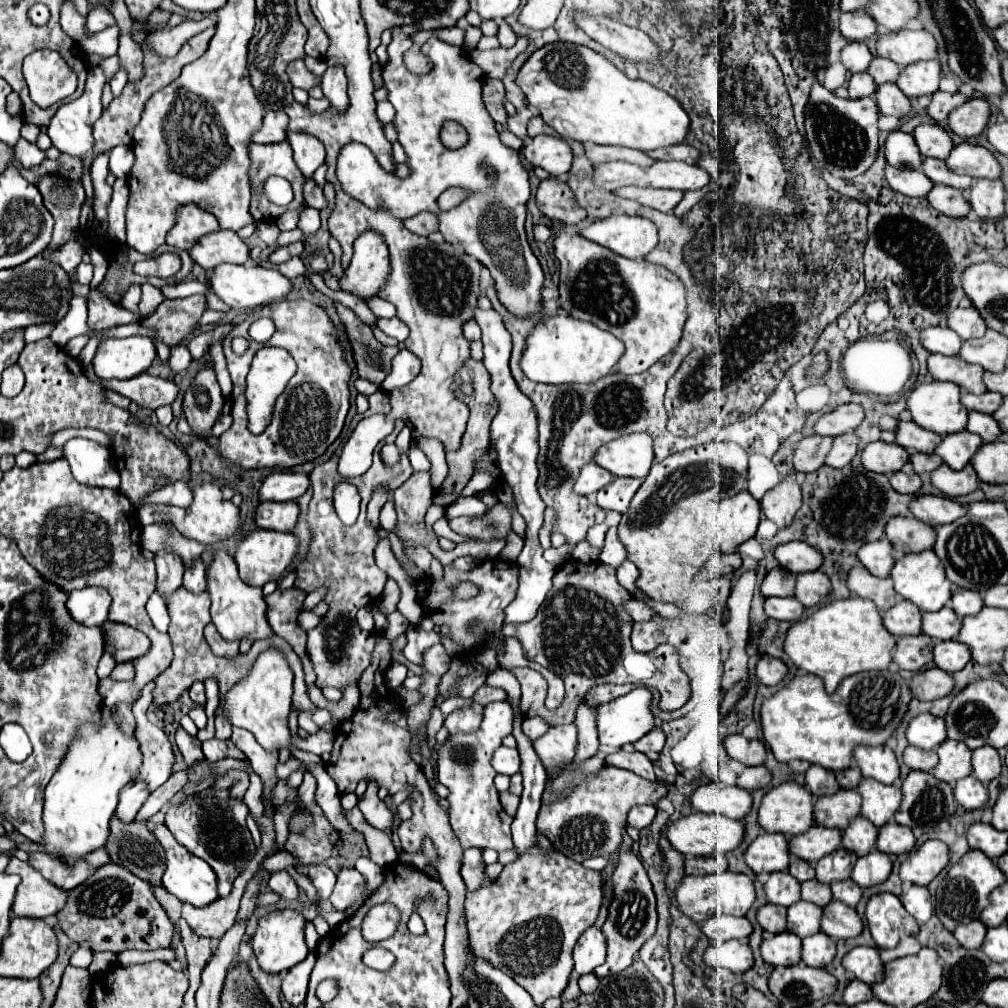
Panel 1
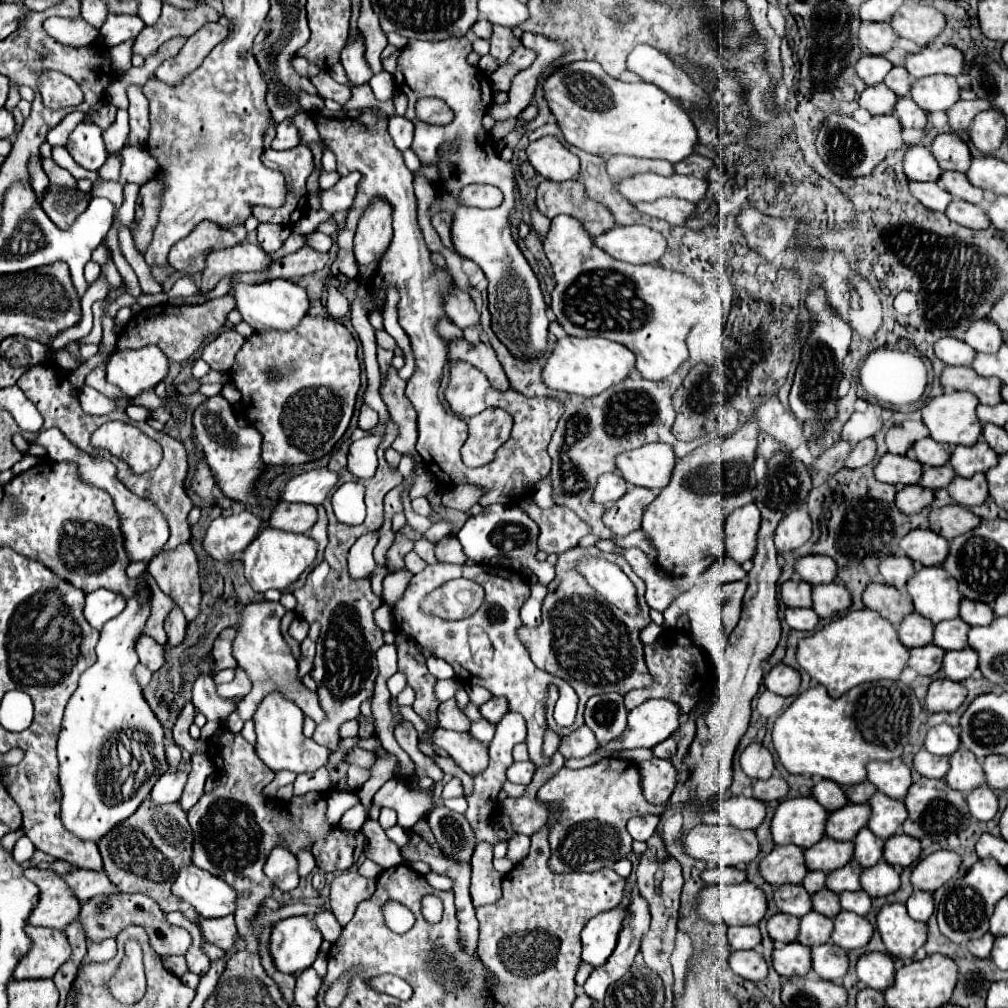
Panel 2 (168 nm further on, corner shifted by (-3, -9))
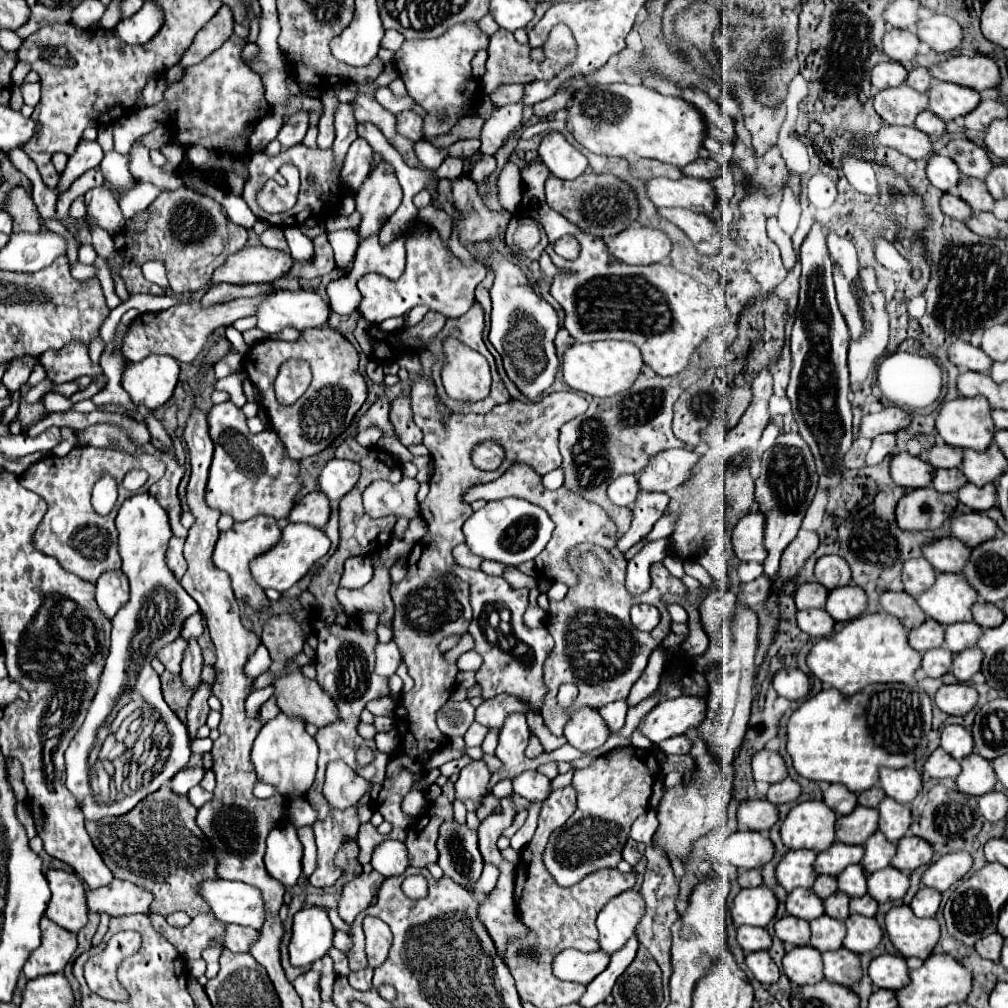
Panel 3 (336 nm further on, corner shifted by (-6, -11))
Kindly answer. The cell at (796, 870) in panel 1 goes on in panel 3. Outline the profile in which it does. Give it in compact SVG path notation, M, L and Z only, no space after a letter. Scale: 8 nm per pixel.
M818 875L812 891L820 897L820 899L826 899L830 897L832 893L838 891L838 883L836 883L836 877L830 877L830 875Z

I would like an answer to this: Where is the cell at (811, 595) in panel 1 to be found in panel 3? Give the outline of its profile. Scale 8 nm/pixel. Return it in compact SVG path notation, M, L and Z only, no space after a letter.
M846 585L830 591L828 601L826 601L826 611L836 619L836 621L850 621L856 619L866 611L866 593L858 589L858 585Z

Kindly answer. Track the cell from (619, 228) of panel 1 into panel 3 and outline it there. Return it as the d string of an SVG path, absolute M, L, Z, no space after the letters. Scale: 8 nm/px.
M628 227L608 243L610 253L630 265L666 261L672 249L670 239L652 227Z

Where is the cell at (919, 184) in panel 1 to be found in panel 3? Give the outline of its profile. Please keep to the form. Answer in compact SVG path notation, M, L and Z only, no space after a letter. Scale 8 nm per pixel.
M944 193L944 197L940 199L940 207L946 215L966 223L968 217L974 217L974 209L970 205L966 205L966 201L962 201L960 197L956 195L950 195L950 193Z

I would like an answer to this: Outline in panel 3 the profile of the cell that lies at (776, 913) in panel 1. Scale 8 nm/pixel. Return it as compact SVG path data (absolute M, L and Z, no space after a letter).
M792 915L782 917L776 925L776 935L786 941L786 943L794 943L794 945L808 945L810 941L810 925L802 919L796 919Z

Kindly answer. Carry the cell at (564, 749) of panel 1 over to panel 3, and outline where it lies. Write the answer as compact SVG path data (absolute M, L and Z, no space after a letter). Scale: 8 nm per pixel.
M578 707L564 727L564 737L572 747L586 753L602 747L610 737L610 729L606 729L606 723L596 709Z

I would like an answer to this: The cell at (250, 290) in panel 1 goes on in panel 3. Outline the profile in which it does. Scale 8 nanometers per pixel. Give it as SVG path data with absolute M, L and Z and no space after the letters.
M272 291L258 307L258 329L278 333L284 327L322 327L330 317L330 305L314 291Z

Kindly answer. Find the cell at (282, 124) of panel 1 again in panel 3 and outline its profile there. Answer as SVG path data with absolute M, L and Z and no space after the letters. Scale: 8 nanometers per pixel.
M302 111L302 113L296 113L292 115L284 127L280 129L278 133L278 141L284 145L284 147L292 147L296 143L300 143L306 135L306 129L308 129L308 113Z

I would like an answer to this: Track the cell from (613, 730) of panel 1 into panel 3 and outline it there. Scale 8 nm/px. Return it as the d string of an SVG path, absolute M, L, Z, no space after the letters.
M684 695L658 703L640 723L640 731L652 741L660 743L674 735L684 735L706 719L706 699L698 695Z

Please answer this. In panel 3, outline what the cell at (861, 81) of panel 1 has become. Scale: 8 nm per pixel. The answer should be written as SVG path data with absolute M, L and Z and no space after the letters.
M908 85L878 91L874 95L876 113L890 125L914 125L914 117L928 109L926 93L918 93Z

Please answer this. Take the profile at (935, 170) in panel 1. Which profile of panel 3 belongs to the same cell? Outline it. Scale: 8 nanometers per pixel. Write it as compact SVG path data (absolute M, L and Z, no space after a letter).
M962 177L958 185L960 197L974 209L974 211L992 211L994 209L994 199L986 189L986 183L980 179L972 177Z

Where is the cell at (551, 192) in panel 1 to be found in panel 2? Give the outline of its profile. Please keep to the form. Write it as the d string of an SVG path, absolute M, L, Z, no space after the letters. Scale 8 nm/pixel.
M543 181L537 187L537 207L549 219L555 215L579 219L591 237L597 237L615 225L613 215L601 203L587 199L579 181Z

